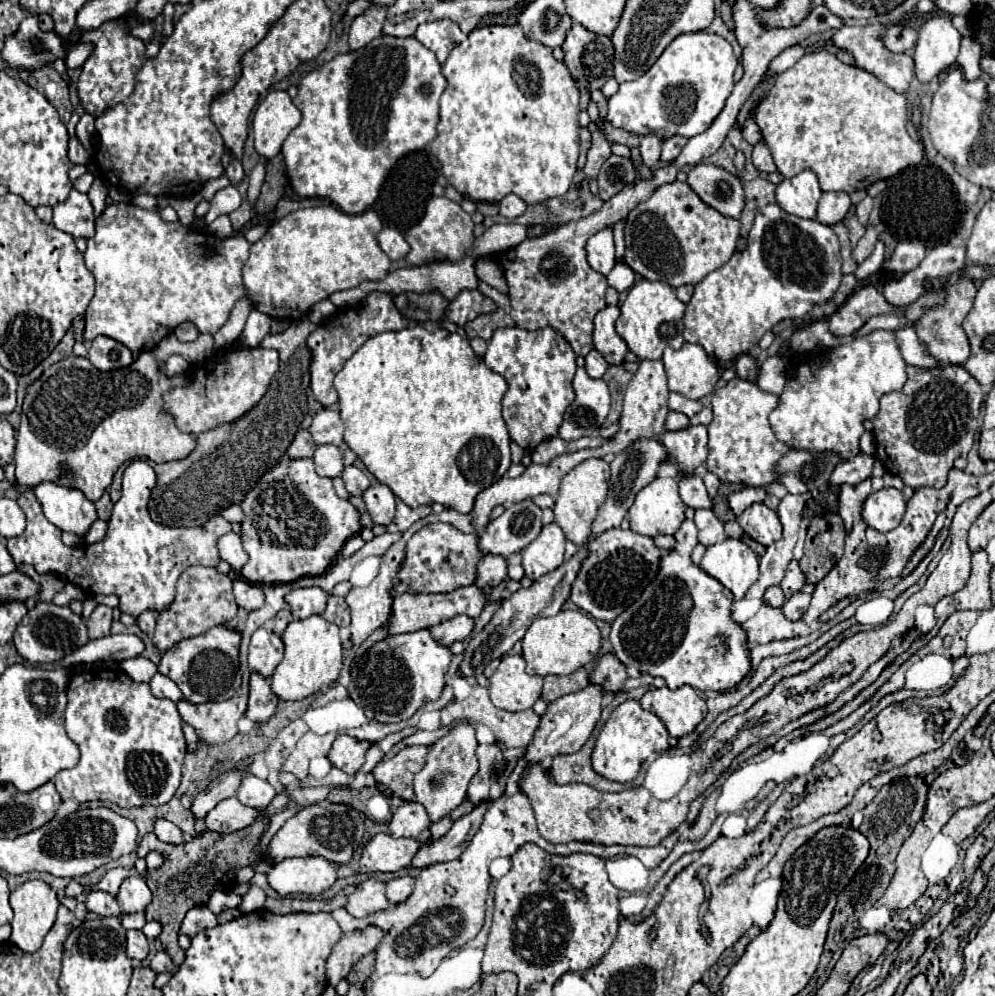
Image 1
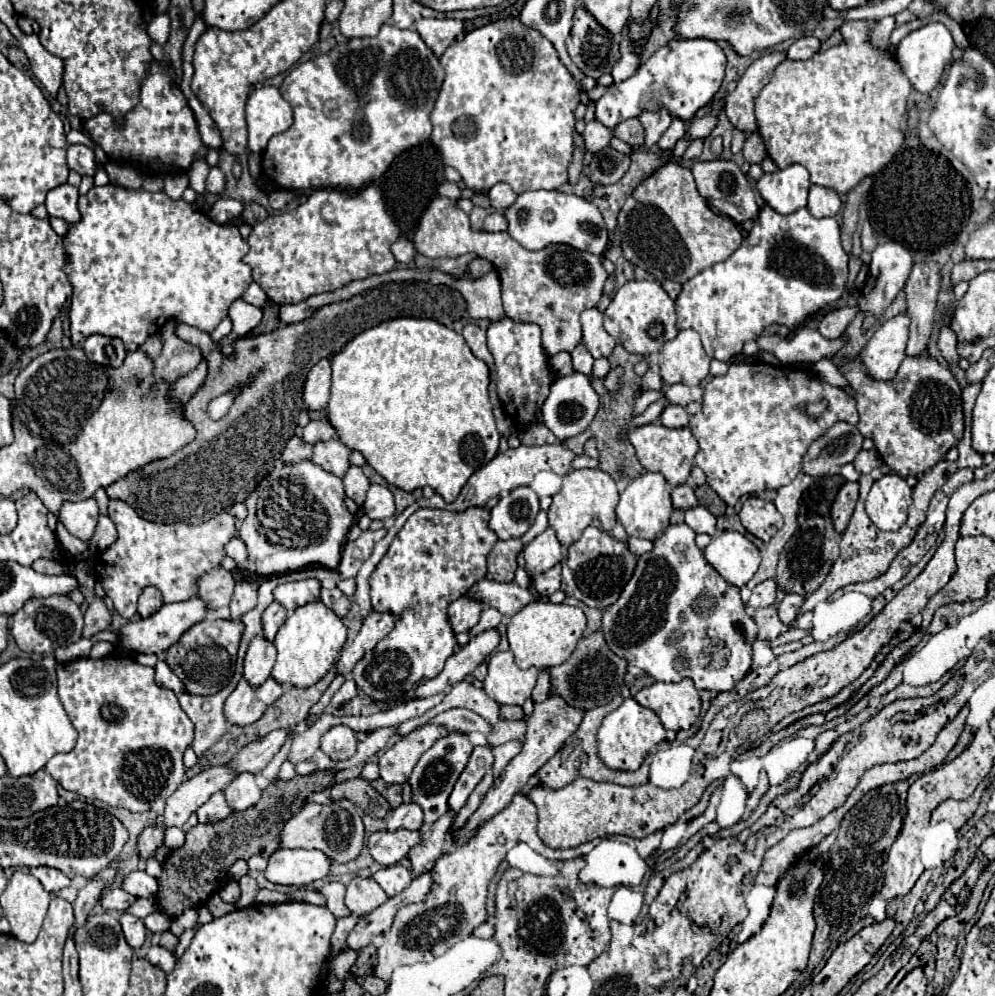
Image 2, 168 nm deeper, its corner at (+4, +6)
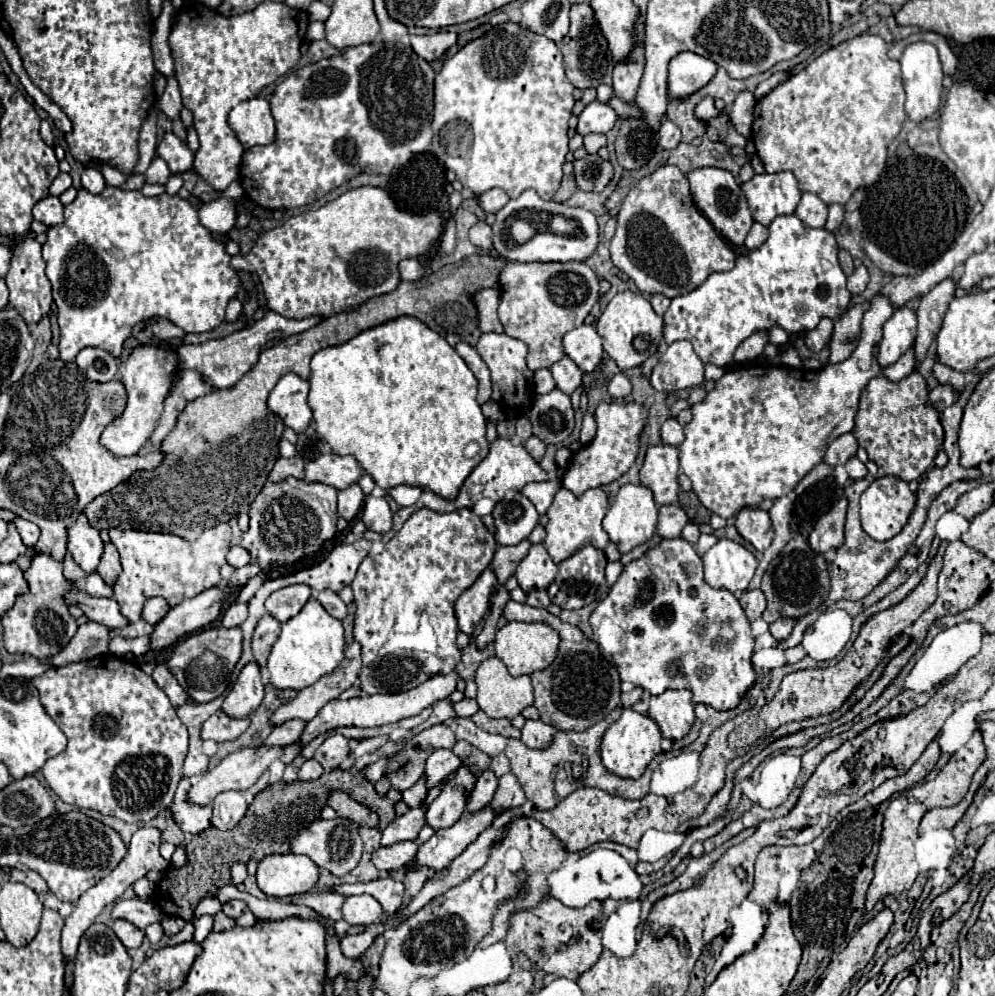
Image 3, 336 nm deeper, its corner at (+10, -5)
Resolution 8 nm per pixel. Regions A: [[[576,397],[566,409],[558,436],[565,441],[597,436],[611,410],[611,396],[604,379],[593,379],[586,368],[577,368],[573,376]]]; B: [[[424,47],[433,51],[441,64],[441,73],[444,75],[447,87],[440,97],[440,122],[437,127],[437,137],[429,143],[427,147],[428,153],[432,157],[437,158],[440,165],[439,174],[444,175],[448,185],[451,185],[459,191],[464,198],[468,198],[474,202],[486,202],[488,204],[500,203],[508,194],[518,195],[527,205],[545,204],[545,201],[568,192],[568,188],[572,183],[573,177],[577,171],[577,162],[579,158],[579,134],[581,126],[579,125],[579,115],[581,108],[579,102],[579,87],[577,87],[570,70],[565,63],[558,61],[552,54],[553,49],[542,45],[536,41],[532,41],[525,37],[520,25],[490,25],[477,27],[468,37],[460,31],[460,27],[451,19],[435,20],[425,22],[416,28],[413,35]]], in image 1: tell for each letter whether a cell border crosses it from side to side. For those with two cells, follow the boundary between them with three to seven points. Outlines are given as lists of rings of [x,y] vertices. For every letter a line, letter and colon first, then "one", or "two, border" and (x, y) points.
A: one
B: two, border (466, 38), (447, 55), (447, 59), (441, 64)

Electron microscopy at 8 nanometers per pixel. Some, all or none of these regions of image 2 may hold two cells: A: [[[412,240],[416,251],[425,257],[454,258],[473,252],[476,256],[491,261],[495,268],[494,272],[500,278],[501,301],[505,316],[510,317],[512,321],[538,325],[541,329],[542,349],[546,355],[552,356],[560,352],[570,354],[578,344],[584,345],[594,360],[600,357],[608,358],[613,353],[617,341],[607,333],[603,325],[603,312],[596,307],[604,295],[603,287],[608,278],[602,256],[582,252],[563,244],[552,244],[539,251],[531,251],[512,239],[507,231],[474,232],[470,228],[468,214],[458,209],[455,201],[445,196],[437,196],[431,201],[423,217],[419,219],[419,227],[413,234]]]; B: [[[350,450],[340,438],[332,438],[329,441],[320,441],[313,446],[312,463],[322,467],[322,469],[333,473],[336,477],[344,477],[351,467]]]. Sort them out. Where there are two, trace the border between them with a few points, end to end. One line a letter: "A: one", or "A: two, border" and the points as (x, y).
A: two, border (595, 307), (586, 308), (579, 315), (581, 343)
B: one

